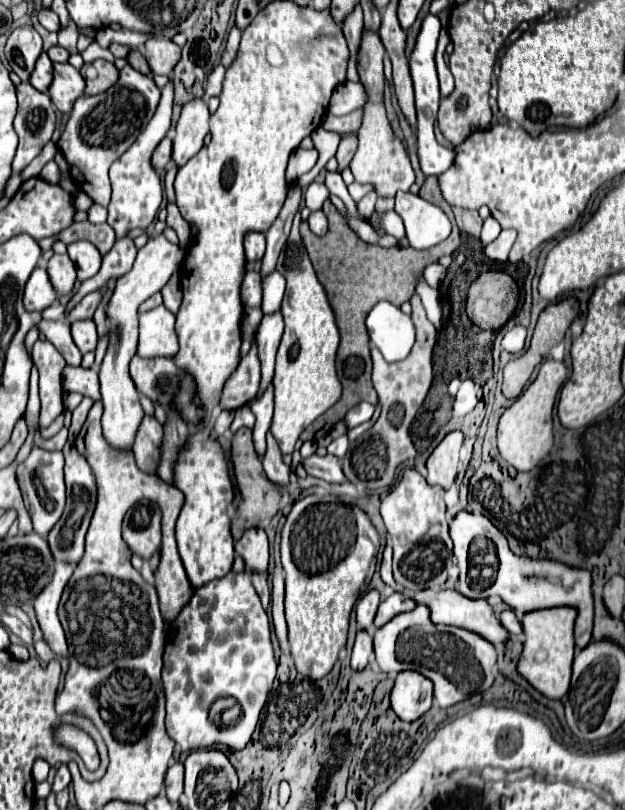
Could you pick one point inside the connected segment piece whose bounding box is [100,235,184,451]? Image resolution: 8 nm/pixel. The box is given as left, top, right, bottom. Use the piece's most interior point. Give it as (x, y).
(158, 259)

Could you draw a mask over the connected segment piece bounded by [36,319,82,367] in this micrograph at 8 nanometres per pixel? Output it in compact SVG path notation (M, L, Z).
M40 321L36 327L40 329L40 333L62 353L62 357L66 359L68 365L78 367L82 353L78 351L78 347L72 341L70 335L70 325L64 321Z

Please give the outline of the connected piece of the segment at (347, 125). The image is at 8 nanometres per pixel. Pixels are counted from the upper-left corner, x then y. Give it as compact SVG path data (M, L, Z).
M356 109L348 115L342 115L342 117L334 117L334 115L326 115L324 121L322 121L322 127L326 131L336 131L336 133L342 133L342 135L348 135L348 133L356 133L358 127L362 123L362 111Z

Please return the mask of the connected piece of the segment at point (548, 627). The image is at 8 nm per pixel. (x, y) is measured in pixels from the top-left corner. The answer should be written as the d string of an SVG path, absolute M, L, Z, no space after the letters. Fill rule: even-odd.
M556 607L526 613L522 619L526 643L522 657L518 661L518 673L528 679L528 683L540 691L546 699L562 699L570 687L570 669L574 657L574 619L576 611L572 607Z

